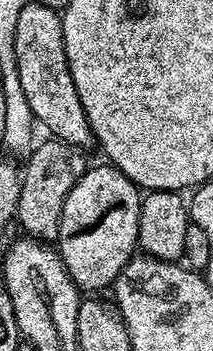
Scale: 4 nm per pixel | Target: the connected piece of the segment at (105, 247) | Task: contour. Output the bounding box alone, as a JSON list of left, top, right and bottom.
[58,163,142,291]

